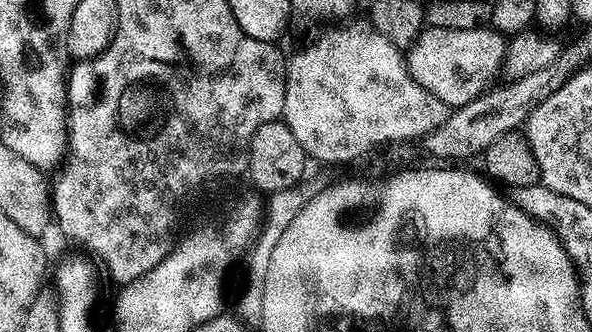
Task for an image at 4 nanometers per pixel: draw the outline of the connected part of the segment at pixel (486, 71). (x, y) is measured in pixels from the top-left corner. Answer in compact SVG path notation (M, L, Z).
M428 26L407 47L406 61L415 82L438 96L449 108L455 108L470 104L470 100L484 93L501 77L505 49L506 38L499 30Z

